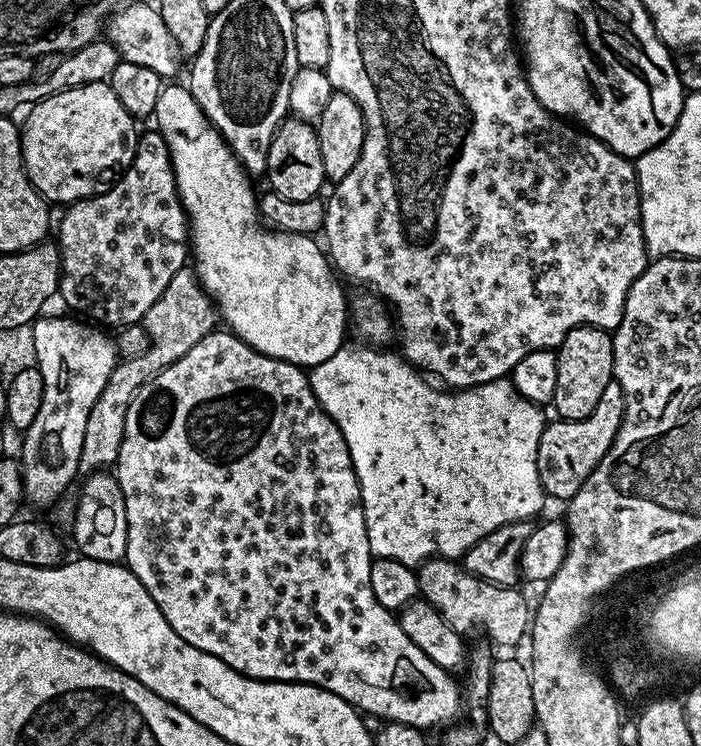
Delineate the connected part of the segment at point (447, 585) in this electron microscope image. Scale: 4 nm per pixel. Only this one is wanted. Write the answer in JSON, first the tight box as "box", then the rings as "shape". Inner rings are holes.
{"box":[415,556,530,644],"shape":[[[434,556],[431,560],[425,560],[415,569],[420,587],[420,596],[427,604],[434,606],[438,614],[442,614],[444,621],[455,632],[469,634],[468,632],[485,632],[496,644],[516,644],[520,639],[527,637],[530,632],[530,604],[524,601],[519,587],[500,588],[496,584],[487,584],[485,580],[479,580],[477,576],[471,576],[466,569],[455,559],[446,556]]]}

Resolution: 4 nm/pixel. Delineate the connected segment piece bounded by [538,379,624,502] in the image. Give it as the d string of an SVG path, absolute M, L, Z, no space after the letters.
M612 379L598 398L598 406L594 406L594 414L581 420L562 420L559 418L545 423L542 430L542 442L538 442L538 478L542 482L545 493L561 502L567 502L582 490L582 482L590 478L590 474L602 462L606 450L614 442L624 417L624 395L622 386Z

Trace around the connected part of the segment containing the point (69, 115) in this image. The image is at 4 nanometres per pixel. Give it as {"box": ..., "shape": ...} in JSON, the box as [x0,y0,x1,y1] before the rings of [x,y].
{"box":[20,83,137,206],"shape":[[[111,83],[62,90],[31,105],[27,112],[20,133],[24,171],[36,191],[53,205],[67,206],[108,191],[136,157],[137,121],[118,102]]]}

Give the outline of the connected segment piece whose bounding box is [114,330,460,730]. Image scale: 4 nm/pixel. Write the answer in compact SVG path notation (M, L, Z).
M217 330L206 334L206 338L202 338L202 342L198 342L198 346L190 346L190 350L186 350L186 354L182 354L182 358L178 358L178 362L166 366L166 370L162 370L134 394L134 402L130 402L130 410L126 410L126 430L122 438L120 453L114 465L114 475L116 481L122 486L122 494L126 498L126 526L128 527L126 554L124 555L126 566L138 578L138 582L142 582L142 586L146 586L150 598L154 598L154 602L158 602L158 610L162 610L166 622L170 622L170 626L174 630L174 634L178 634L178 638L190 642L190 646L194 646L206 654L214 654L214 658L222 658L222 662L226 662L226 666L230 666L242 675L255 680L281 680L287 684L313 684L322 690L330 690L330 694L338 694L338 698L342 698L361 713L367 714L369 717L371 717L370 715L377 716L380 722L395 722L411 728L429 730L428 728L436 728L439 724L451 725L457 719L455 716L460 712L460 690L452 681L453 673L447 668L430 662L430 658L426 658L426 654L422 654L422 650L418 650L418 646L414 646L414 642L410 642L410 638L406 638L406 630L402 630L399 619L390 609L384 608L382 602L378 602L378 598L374 598L374 590L370 590L370 566L374 557L370 550L370 538L366 538L366 518L362 510L362 494L358 486L358 478L354 474L354 462L350 462L350 450L346 446L346 438L342 438L342 430L338 430L338 426L332 421L330 414L321 410L318 398L314 398L314 390L308 381L308 372L300 365L291 364L285 360L275 360L258 350L254 350L245 340L239 340L231 330Z

